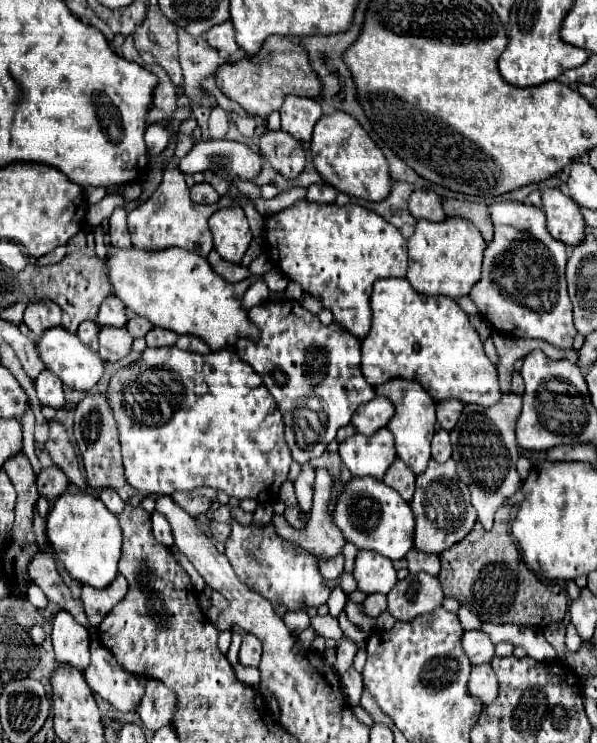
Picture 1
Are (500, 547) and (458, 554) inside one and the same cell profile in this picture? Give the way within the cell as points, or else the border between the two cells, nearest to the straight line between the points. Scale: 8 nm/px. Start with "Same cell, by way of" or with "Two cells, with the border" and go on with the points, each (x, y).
Same cell, by way of (479, 549)

